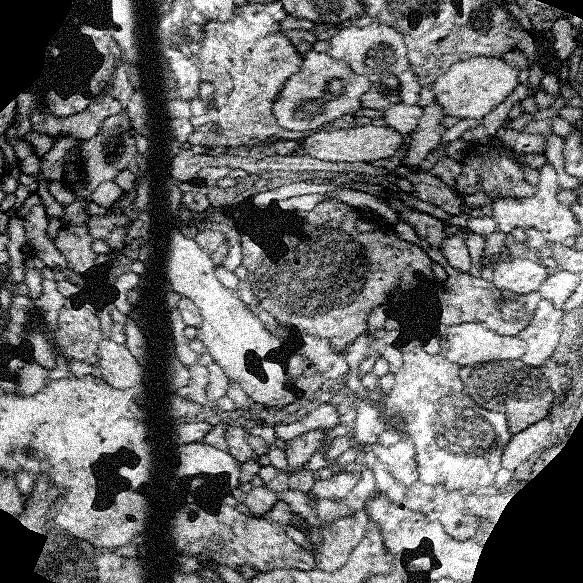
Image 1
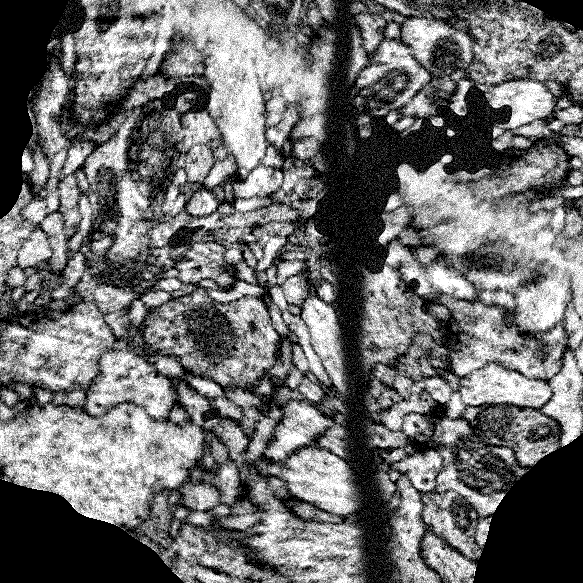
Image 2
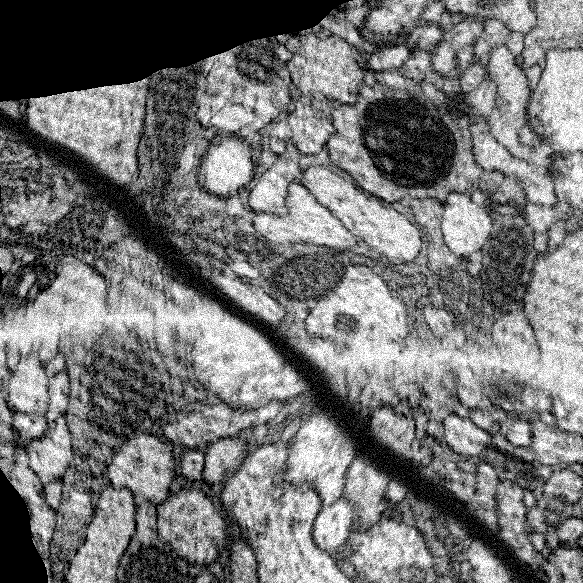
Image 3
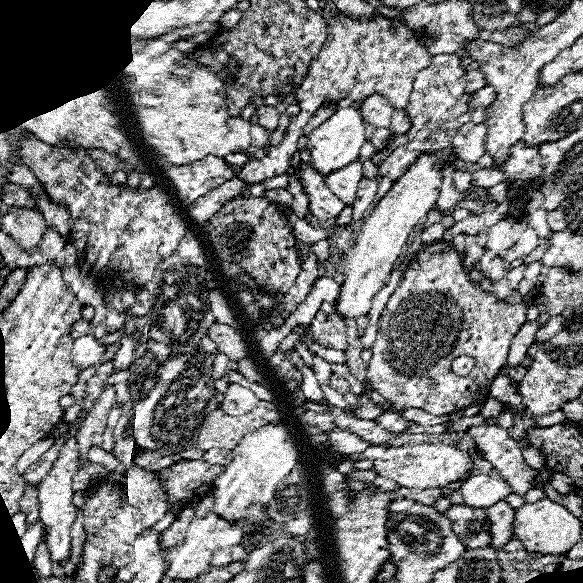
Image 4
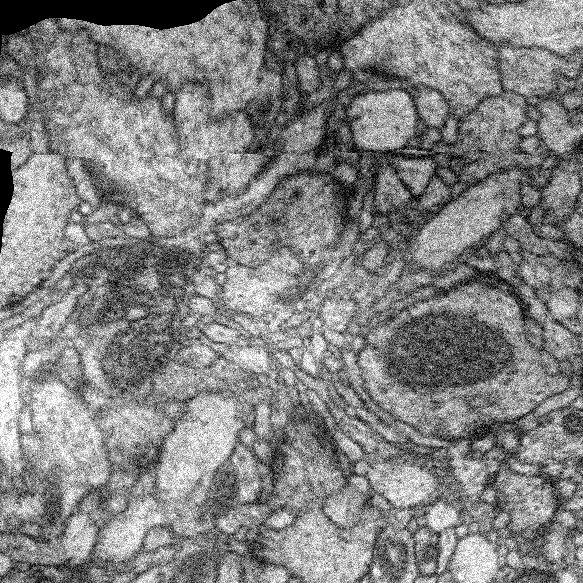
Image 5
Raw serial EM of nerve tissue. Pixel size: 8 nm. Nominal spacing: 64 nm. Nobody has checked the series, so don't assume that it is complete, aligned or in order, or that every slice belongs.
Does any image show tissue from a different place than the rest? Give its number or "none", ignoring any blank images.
3

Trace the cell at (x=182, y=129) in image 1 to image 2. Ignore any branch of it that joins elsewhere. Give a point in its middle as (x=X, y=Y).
(x=273, y=112)

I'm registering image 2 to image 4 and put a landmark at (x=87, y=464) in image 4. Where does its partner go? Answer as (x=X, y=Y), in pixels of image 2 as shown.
(x=71, y=140)

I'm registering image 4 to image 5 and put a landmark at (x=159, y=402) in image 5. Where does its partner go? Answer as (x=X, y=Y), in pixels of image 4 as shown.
(x=206, y=454)

